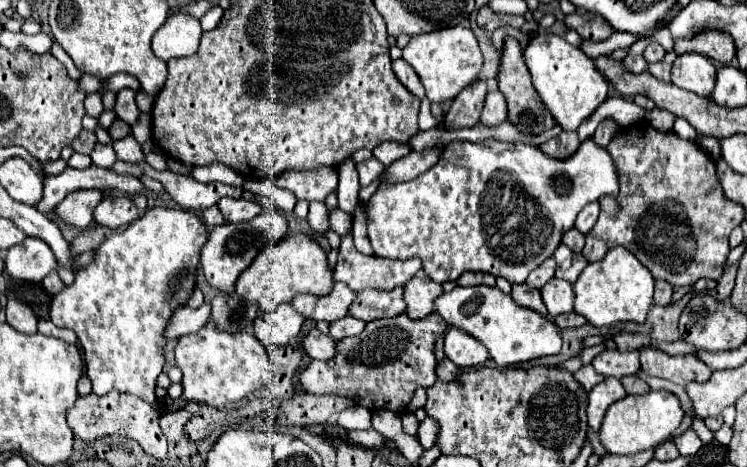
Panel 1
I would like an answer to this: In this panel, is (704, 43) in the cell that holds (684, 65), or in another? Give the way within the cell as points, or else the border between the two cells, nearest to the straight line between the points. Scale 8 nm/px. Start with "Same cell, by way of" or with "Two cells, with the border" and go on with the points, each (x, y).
Two cells, with the border (677, 54), (691, 52), (704, 54), (707, 55), (707, 58), (711, 58), (711, 60), (713, 60), (716, 64)

